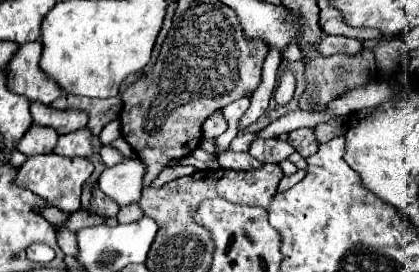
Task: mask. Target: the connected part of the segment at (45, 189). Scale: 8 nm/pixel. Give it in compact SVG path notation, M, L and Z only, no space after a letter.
M48 153L48 155L32 155L26 159L26 163L20 167L20 173L16 177L16 183L34 191L36 195L40 195L42 199L46 199L50 205L60 207L64 211L78 211L80 207L80 193L82 193L82 185L88 181L88 177L92 175L94 165L90 159L84 157L60 157L56 153Z

